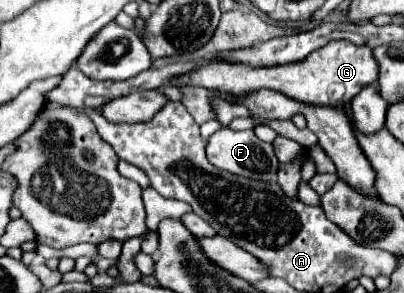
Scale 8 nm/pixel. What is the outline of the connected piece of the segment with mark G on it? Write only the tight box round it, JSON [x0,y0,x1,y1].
[173,41,379,107]

